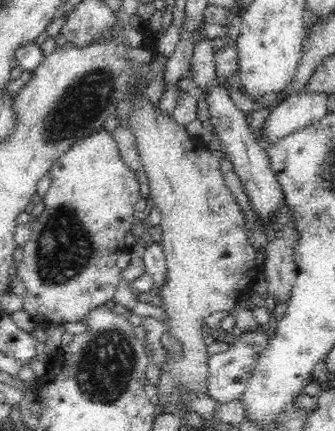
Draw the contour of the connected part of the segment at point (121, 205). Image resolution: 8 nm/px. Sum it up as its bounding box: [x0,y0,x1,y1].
[18,127,141,324]

